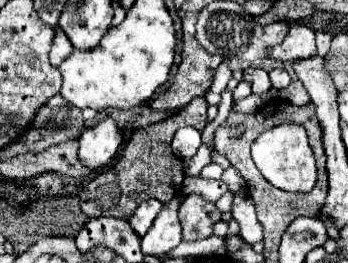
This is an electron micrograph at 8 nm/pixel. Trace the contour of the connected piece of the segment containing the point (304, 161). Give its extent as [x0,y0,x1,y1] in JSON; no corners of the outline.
[251,123,317,193]

